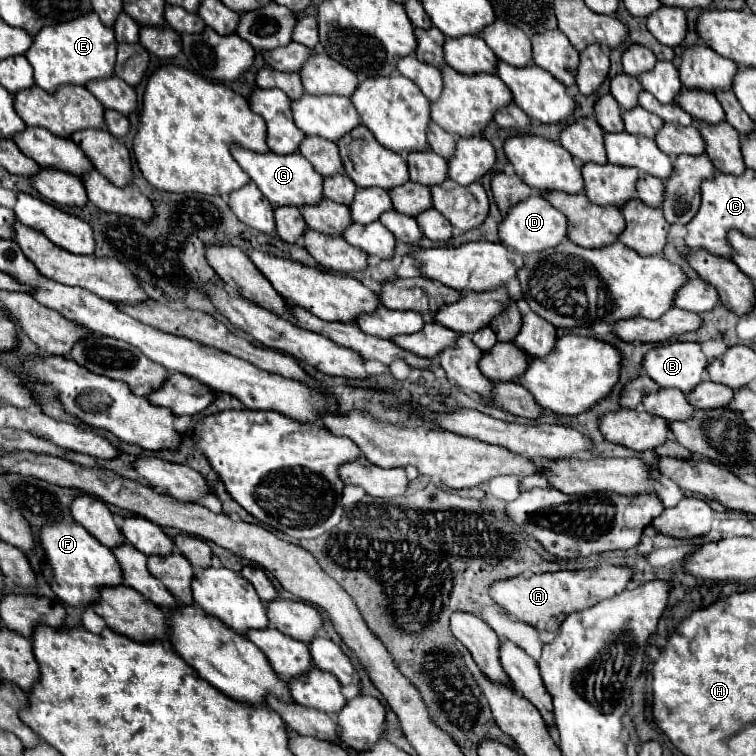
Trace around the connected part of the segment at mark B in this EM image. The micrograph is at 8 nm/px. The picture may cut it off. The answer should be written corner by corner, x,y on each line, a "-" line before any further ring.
674,341
652,347
644,355
642,367
660,387
674,387
682,393
690,393
694,385
704,379
708,359
698,343

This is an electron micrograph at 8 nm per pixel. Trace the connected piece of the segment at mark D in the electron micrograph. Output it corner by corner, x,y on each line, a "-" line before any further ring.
532,193
528,199
514,203
514,207
510,207
506,217
498,225
498,235
506,247
514,249
516,253
528,255
528,253
550,249
562,243
564,239
568,239
566,227
568,227
566,217
556,207
552,207
546,199
542,199
538,193

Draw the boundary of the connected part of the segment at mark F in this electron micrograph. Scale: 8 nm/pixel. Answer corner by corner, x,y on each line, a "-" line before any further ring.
50,523
40,529
38,545
44,551
45,567
42,571
46,583
52,591
68,605
88,607
98,599
102,585
122,583
120,565
114,553
96,541
82,525
78,523

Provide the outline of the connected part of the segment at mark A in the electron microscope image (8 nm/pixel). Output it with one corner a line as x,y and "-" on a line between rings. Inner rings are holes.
598,565
594,569
580,571
556,571
542,575
518,575
506,581
496,581
490,585
490,597
504,607
514,619
528,623
540,631
558,631
562,621
576,611
594,607
596,603
622,593
632,579
630,567

